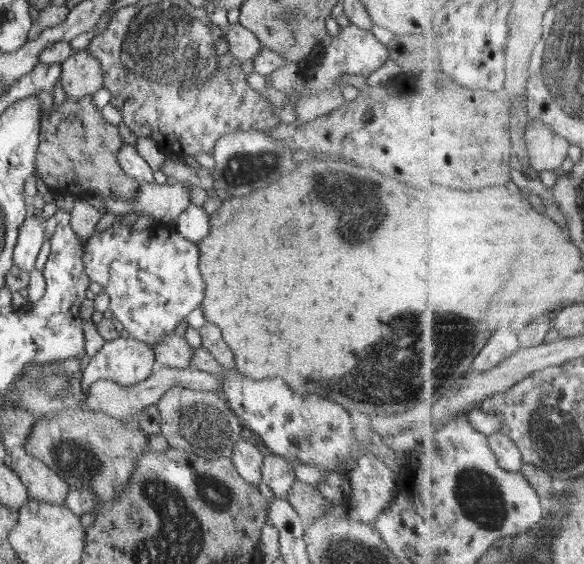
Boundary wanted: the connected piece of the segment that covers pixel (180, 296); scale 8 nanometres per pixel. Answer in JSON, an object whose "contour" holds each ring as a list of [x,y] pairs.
{"contour":[[[113,223],[103,232],[94,232],[84,243],[82,254],[83,268],[91,281],[103,286],[103,291],[110,300],[109,311],[120,328],[129,333],[130,338],[146,345],[158,344],[165,335],[173,335],[181,319],[185,319],[191,311],[201,308],[203,301],[203,278],[199,274],[199,243],[183,238],[173,226],[161,230],[148,230],[125,223]]]}

